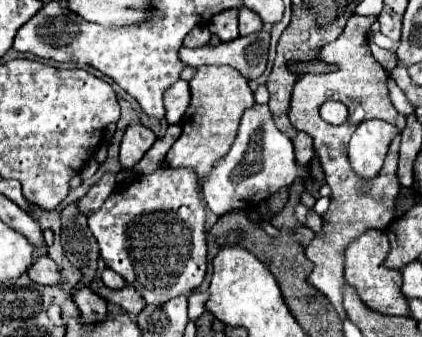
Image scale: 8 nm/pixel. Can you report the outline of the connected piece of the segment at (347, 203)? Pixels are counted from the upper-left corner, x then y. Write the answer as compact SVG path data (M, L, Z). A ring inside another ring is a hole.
M351 16L341 32L341 36L325 46L319 48L317 58L325 62L327 66L337 66L335 72L329 74L301 74L295 82L293 96L291 96L291 108L289 108L289 120L297 130L307 132L313 138L313 148L315 154L321 162L321 168L325 172L325 182L331 186L331 204L327 212L323 214L323 228L321 234L317 234L311 244L305 248L307 260L313 264L313 270L309 274L309 284L315 286L319 292L323 292L337 314L345 318L345 310L341 306L341 290L343 290L343 250L345 246L359 236L359 232L365 232L369 228L385 230L393 216L395 216L395 206L397 206L397 194L401 190L401 184L397 180L397 154L399 154L399 140L401 140L401 130L405 128L405 116L399 114L387 94L387 72L381 68L381 64L373 58L369 44L367 44L367 28L375 22L377 18L365 18L365 16ZM325 100L339 100L349 108L349 120L341 126L327 124L319 108ZM369 118L381 118L389 124L393 124L399 134L391 140L385 164L375 178L371 192L367 196L359 194L359 178L351 170L347 162L347 144L351 134L355 132L357 124Z

